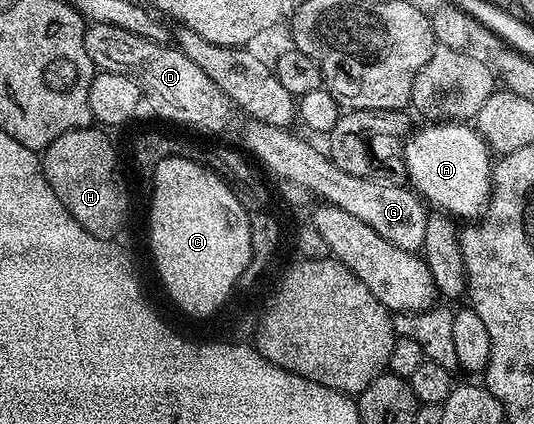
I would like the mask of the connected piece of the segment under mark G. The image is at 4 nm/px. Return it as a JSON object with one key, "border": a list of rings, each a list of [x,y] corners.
{"border":[[[246,117],[244,121],[241,126],[242,144],[274,174],[274,179],[287,177],[303,182],[322,203],[351,212],[351,216],[363,220],[367,228],[375,228],[379,236],[396,247],[413,253],[424,247],[428,213],[422,199],[412,189],[396,182],[351,176],[351,172],[343,172],[343,168],[336,166],[322,151],[320,154],[311,143],[296,138],[292,129],[272,126],[258,118]]]}

